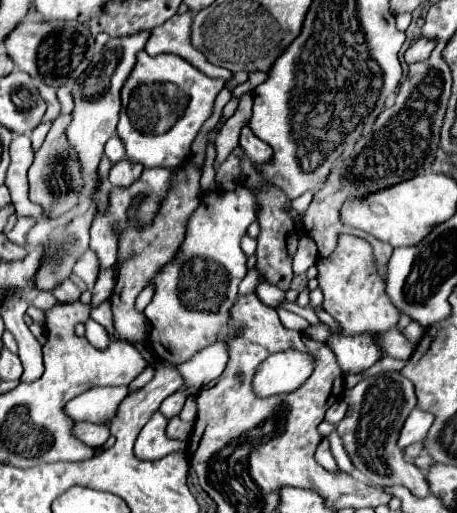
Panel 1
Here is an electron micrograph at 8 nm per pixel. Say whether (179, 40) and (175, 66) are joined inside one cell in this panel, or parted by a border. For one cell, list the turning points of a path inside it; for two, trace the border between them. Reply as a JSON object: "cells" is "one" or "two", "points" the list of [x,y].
{"cells":"two","points":[[144,50],[151,56],[167,52],[179,55],[194,65],[196,69],[213,78]]}

